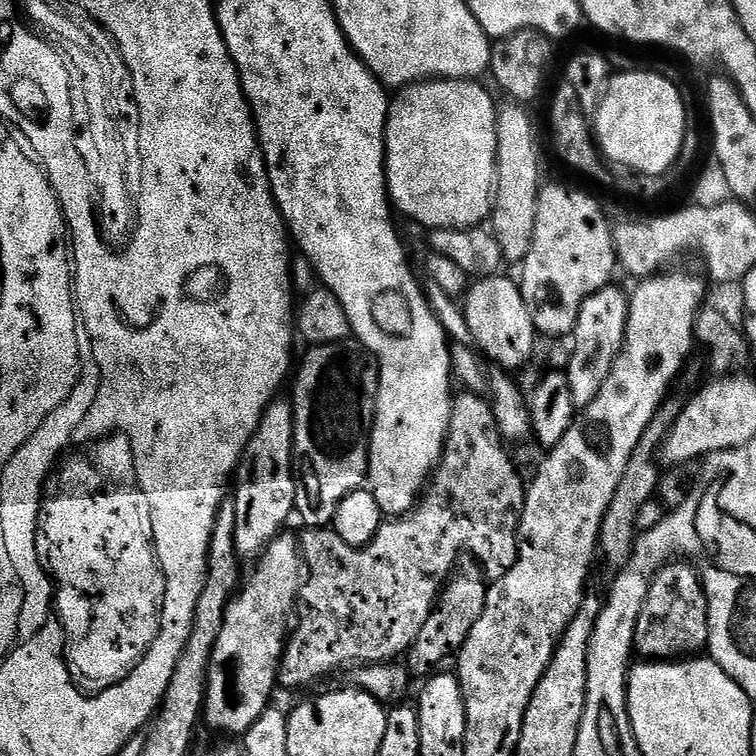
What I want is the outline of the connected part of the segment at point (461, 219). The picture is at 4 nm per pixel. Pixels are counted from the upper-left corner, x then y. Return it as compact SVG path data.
M433 78L423 82L417 82L414 84L409 84L397 91L395 93L394 99L391 101L390 107L388 109L388 129L384 135L384 162L386 165L386 175L388 177L388 195L390 197L391 203L394 205L395 211L397 213L405 212L412 220L417 220L420 224L425 224L428 230L435 230L437 228L475 228L477 226L483 225L485 221L489 219L492 202L494 199L494 185L496 182L496 151L498 150L498 134L496 133L496 114L498 111L498 104L492 101L492 96L487 92L486 89L480 85L475 79L471 80L445 80L443 78Z

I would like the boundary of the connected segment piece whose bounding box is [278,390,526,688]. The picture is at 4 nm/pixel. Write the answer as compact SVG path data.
M464 390L453 399L452 413L450 414L450 426L448 427L448 439L444 442L444 455L441 456L439 464L434 469L434 475L427 485L426 494L421 495L417 505L411 512L399 517L389 519L381 523L378 534L364 548L355 548L342 538L331 527L313 528L305 531L305 536L299 537L298 543L302 553L302 559L306 569L306 579L300 589L300 599L296 605L294 613L294 627L291 629L287 645L284 649L284 658L280 661L279 683L288 688L304 688L307 684L312 684L315 680L320 680L323 676L328 676L331 672L336 672L339 668L344 668L347 664L351 666L363 666L365 664L382 664L385 662L395 661L403 657L409 648L418 638L419 631L422 630L427 622L429 613L423 611L415 616L412 613L412 604L429 604L435 605L438 600L438 586L436 588L436 548L440 552L445 552L448 556L456 556L459 552L466 552L472 560L483 569L489 577L499 578L504 576L516 564L516 558L520 554L520 519L524 513L524 497L526 495L526 480L520 477L520 472L516 469L514 461L508 457L506 441L500 435L500 427L494 418L494 410L487 399L484 400L472 390Z

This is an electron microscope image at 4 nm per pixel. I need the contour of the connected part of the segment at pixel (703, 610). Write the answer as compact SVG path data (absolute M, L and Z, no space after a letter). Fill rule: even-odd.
M669 562L652 577L648 596L636 613L635 651L637 648L640 652L649 652L652 658L688 658L703 653L708 647L710 626L704 582L691 563L680 563L684 564Z

